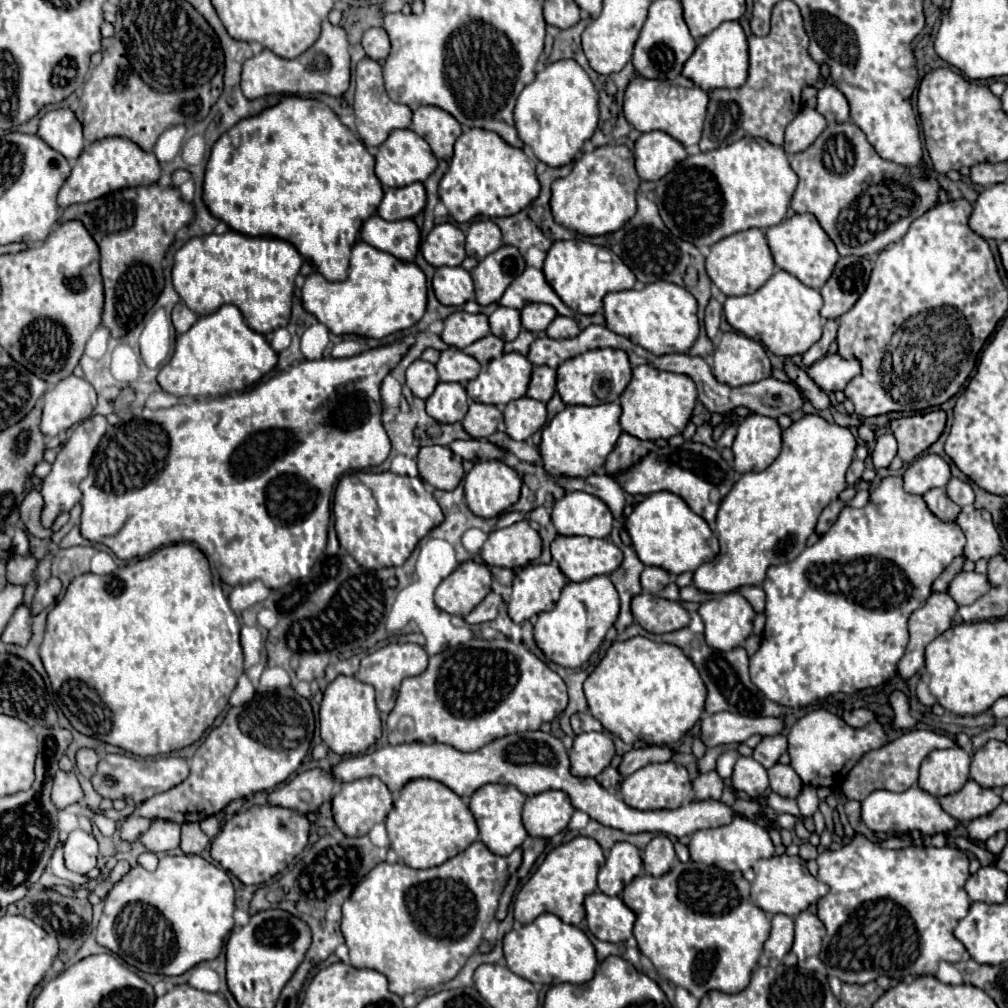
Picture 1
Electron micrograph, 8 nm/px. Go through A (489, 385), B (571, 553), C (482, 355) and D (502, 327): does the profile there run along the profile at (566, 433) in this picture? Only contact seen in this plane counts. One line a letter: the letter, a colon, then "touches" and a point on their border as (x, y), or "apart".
A: apart
B: apart
C: apart
D: apart

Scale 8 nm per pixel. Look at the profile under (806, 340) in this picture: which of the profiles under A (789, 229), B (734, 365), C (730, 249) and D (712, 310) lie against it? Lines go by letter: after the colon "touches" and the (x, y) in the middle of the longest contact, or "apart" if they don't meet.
A: touches (797, 279)
B: touches (751, 339)
C: touches (754, 291)
D: touches (722, 307)

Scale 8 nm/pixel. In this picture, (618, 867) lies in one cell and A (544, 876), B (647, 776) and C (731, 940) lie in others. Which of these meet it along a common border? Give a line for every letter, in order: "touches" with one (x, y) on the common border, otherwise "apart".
A: touches (599, 870)
B: apart
C: touches (630, 881)

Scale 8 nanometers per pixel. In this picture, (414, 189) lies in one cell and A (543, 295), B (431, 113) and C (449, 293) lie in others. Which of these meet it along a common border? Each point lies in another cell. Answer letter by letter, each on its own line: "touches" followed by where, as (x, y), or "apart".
A: apart
B: apart
C: apart

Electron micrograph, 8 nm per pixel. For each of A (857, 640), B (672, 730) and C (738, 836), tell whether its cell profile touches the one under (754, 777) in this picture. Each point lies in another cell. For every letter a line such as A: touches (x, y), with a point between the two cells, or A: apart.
A: apart
B: apart
C: apart

